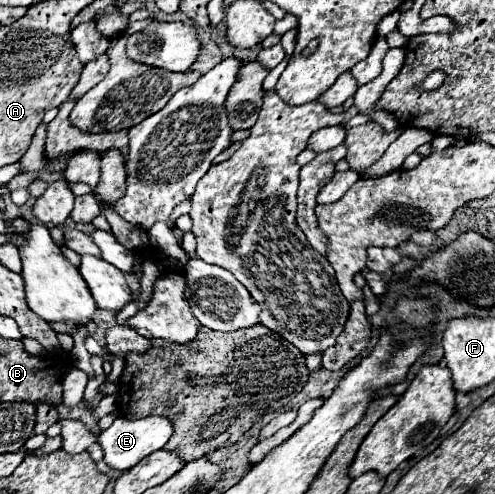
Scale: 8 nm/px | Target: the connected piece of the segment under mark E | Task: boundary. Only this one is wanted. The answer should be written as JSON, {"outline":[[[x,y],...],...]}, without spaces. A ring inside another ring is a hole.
{"outline":[[[117,416],[115,422],[105,432],[101,432],[99,444],[105,452],[103,458],[111,468],[129,470],[139,460],[149,456],[151,452],[163,448],[169,442],[171,434],[173,434],[173,426],[171,426],[169,418],[165,418],[165,416],[147,416],[147,418],[141,418],[141,420],[127,420],[123,416]]]}

